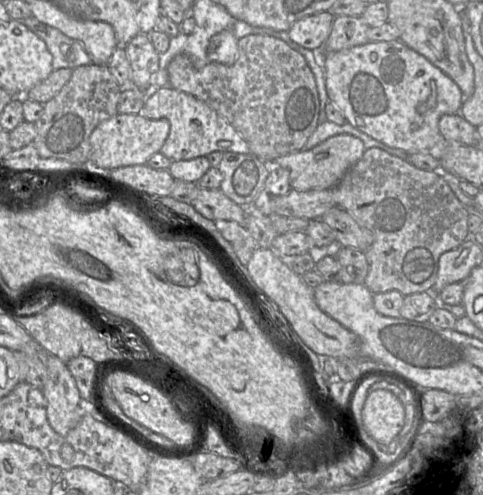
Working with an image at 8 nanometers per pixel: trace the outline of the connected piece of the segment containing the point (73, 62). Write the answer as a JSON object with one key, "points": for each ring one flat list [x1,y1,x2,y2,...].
{"points":[[34,16,19,19,19,21,46,43,52,55,53,70,74,69,93,63,79,41,66,36,58,29,40,22]]}

